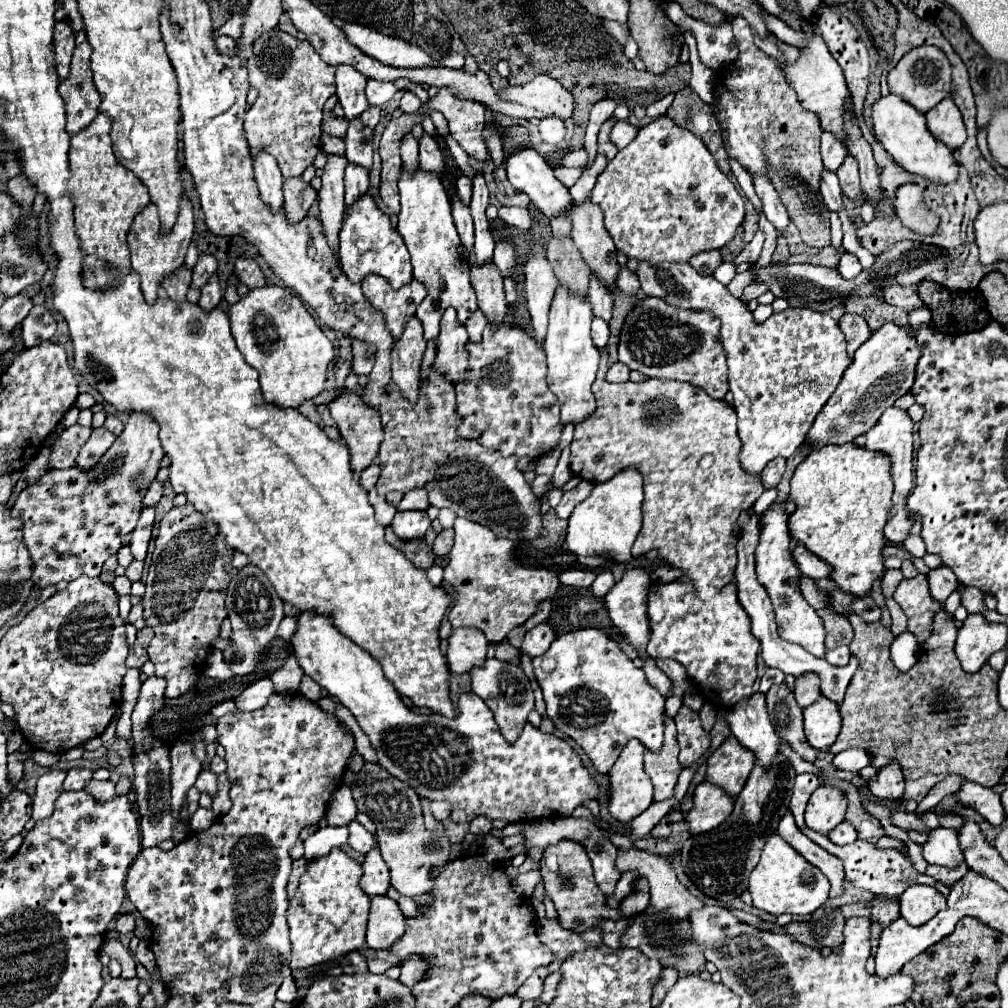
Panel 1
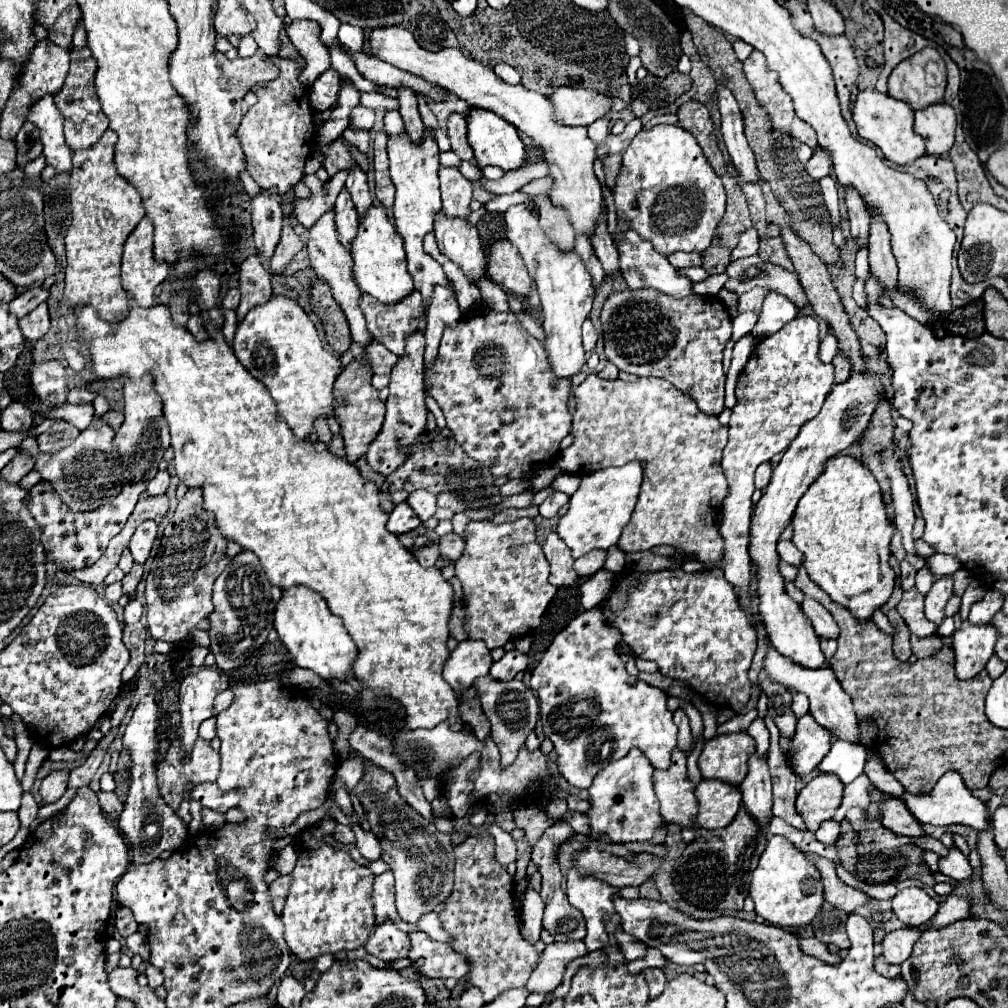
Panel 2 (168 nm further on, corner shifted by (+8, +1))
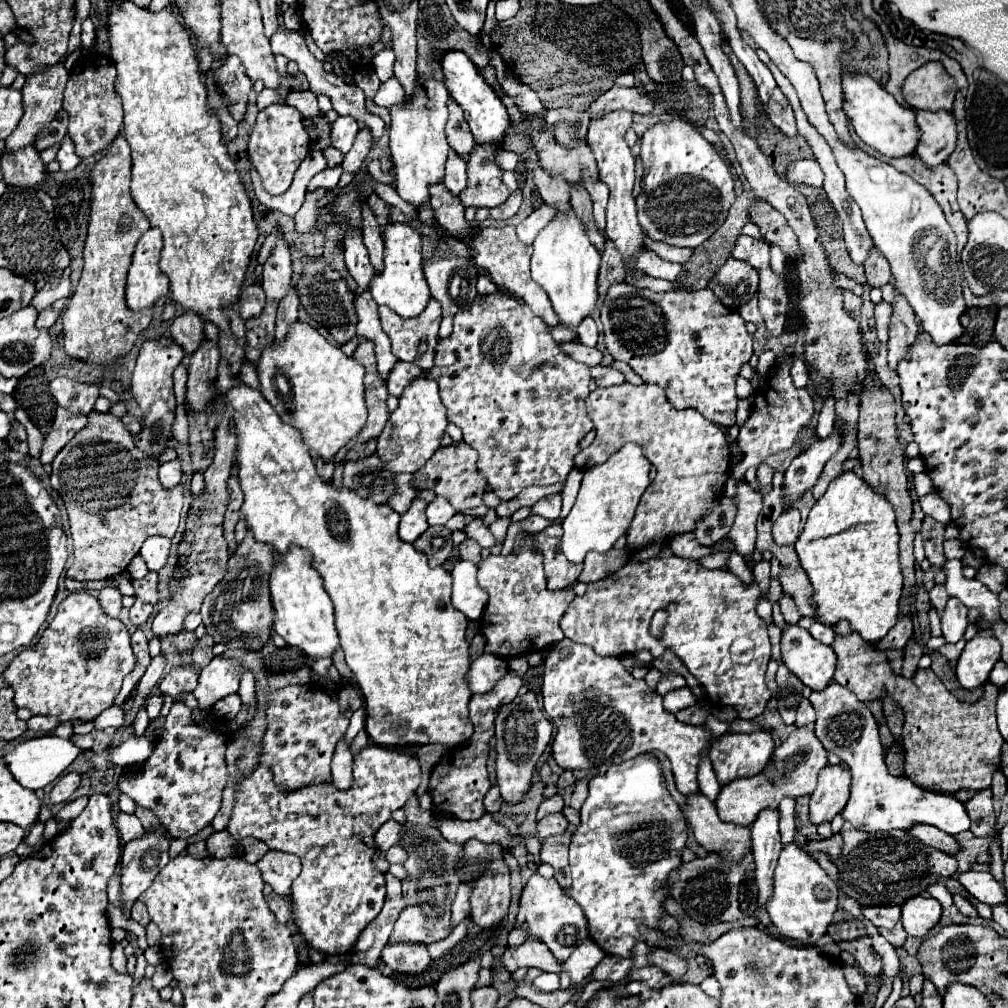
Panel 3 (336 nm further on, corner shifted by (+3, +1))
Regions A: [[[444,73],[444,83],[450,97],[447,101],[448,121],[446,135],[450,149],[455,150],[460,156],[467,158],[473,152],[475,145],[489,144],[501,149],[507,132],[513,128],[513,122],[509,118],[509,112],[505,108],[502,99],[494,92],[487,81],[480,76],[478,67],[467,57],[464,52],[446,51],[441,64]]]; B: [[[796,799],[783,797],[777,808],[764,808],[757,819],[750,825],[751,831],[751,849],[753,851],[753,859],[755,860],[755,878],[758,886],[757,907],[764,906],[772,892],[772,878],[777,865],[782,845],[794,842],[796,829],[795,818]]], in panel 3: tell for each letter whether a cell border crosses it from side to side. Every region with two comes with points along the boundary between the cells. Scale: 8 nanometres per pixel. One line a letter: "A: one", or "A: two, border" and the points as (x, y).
A: two, border (450, 97), (460, 107), (470, 134), (476, 144)
B: two, border (778, 807), (780, 840), (782, 844)

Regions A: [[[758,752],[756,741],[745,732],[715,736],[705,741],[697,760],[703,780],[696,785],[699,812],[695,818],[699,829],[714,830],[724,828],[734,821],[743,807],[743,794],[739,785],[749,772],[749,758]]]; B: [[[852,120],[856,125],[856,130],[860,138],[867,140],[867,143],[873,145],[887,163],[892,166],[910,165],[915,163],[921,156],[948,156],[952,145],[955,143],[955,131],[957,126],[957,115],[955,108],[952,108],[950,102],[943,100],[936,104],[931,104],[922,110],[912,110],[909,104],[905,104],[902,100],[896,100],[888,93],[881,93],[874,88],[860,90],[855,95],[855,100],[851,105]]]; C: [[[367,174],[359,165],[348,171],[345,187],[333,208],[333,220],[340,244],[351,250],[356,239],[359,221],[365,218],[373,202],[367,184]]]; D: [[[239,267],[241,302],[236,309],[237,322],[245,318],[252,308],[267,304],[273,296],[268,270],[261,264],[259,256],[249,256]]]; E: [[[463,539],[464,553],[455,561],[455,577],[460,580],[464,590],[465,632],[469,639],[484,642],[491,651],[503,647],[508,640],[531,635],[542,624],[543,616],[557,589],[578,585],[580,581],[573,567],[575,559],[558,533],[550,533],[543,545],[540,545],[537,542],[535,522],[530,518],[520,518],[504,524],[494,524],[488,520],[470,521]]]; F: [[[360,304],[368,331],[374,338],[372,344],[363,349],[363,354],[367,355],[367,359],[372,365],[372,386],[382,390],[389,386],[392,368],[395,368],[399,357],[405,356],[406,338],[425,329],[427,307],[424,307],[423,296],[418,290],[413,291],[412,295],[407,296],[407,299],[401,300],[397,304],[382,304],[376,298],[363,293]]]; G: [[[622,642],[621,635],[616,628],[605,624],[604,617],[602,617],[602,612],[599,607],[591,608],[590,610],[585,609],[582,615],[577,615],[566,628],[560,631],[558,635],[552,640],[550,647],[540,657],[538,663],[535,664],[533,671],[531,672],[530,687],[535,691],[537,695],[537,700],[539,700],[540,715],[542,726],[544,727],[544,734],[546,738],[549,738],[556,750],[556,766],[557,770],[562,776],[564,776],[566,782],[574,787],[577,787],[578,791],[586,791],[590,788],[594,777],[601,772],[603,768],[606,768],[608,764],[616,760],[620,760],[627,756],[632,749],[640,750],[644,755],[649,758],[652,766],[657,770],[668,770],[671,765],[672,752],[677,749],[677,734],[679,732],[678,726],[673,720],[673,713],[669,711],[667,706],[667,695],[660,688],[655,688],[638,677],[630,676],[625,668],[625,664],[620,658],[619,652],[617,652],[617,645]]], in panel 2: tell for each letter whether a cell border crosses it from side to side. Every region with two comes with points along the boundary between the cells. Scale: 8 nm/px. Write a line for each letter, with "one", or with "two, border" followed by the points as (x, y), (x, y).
A: two, border (703, 779), (721, 779), (738, 785)
B: two, border (915, 111), (913, 129), (922, 138), (926, 154)
C: two, border (344, 187), (347, 189), (359, 220)
D: one
E: two, border (542, 545), (544, 556), (548, 560), (548, 580), (557, 588)
F: two, border (374, 341), (378, 341), (398, 357)
G: one

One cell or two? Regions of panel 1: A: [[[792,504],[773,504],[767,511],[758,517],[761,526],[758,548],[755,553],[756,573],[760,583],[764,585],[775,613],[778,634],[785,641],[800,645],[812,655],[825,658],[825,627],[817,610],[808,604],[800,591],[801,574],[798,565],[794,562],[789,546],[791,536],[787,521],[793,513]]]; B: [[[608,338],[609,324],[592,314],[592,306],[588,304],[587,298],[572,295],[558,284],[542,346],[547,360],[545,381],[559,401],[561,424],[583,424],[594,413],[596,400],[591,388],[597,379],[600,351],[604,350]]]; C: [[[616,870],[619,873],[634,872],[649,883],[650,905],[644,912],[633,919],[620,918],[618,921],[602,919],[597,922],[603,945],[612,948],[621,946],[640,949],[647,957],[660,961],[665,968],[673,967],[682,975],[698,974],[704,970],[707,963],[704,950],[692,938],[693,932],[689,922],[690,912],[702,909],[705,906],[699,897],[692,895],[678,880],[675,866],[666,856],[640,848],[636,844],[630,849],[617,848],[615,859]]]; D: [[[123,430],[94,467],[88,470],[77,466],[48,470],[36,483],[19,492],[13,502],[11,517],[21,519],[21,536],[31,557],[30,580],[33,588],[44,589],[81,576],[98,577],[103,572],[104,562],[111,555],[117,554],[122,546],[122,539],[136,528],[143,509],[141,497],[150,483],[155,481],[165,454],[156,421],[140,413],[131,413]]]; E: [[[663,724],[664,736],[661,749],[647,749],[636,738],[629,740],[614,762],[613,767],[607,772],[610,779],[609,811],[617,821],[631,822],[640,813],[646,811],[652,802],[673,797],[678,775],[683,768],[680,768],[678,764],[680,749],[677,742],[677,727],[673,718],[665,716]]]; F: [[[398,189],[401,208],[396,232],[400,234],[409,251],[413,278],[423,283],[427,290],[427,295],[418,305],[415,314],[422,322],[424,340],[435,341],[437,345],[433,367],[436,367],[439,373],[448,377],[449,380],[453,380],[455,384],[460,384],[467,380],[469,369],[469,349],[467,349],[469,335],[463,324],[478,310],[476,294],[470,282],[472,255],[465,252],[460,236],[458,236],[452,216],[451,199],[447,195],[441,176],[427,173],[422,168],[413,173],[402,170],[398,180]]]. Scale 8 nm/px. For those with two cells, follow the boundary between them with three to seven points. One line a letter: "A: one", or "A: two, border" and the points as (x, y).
A: one
B: two, border (594, 316), (590, 324), (590, 335), (591, 341), (599, 351)
C: two, border (629, 919), (619, 936), (619, 943), (621, 945)
D: one
E: two, border (645, 748), (642, 751), (642, 766), (652, 785), (653, 801)
F: two, border (462, 324), (456, 319), (455, 310), (449, 306), (441, 317), (440, 329), (435, 342)

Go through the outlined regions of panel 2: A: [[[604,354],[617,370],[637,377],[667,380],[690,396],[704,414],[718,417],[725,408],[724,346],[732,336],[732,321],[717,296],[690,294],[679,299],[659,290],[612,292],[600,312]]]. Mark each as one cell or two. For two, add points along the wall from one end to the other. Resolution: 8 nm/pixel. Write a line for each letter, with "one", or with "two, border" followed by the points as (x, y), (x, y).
A: one

